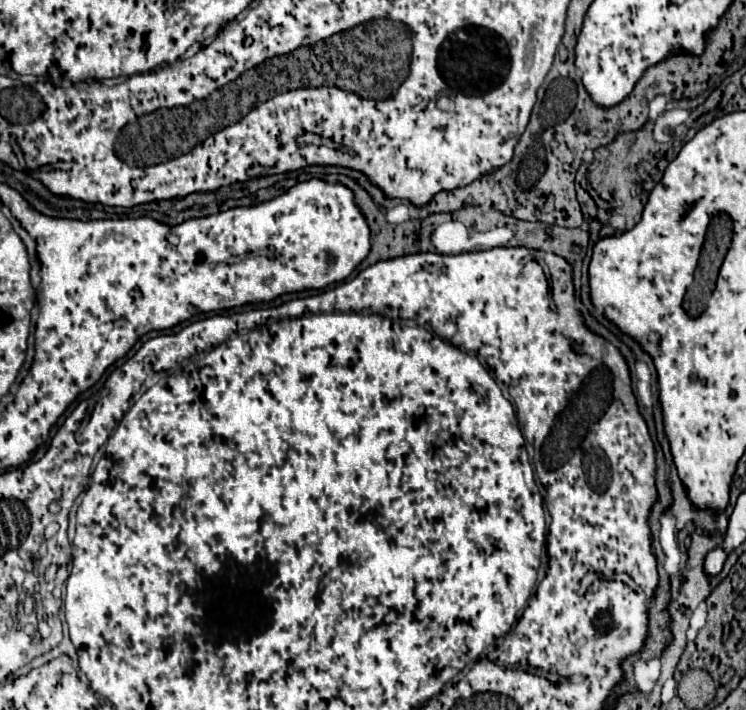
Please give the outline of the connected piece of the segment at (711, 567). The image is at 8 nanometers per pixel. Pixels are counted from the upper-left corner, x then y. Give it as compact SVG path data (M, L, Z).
M710 550L704 558L704 572L708 576L718 576L720 570L722 570L722 564L726 560L726 552L716 552L716 550Z

